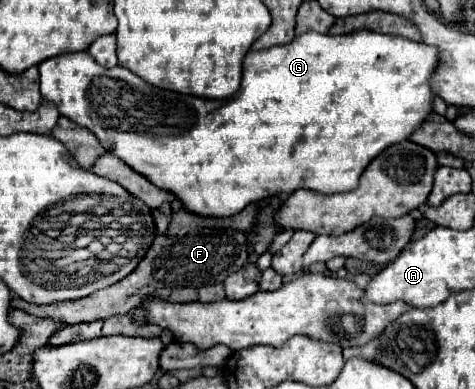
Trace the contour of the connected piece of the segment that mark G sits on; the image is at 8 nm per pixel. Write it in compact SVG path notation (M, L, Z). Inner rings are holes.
M356 31L354 35L326 35L326 33L304 33L296 37L288 45L270 47L264 51L248 51L244 57L244 75L242 85L238 93L234 93L228 99L212 101L212 99L198 99L192 95L180 95L170 93L164 89L158 89L150 83L144 83L138 75L128 71L122 65L116 67L102 67L94 59L90 59L88 51L76 51L76 53L62 53L56 57L50 57L38 65L40 71L40 93L44 99L50 99L60 111L60 115L72 119L74 123L88 127L94 135L98 135L100 143L106 151L118 155L124 163L128 163L134 171L142 173L146 179L152 179L156 187L172 191L188 211L206 215L206 217L230 217L240 213L246 205L272 197L272 195L290 195L296 189L314 189L320 193L342 193L352 191L358 187L358 179L364 171L364 167L370 165L372 159L376 159L386 147L400 143L402 139L410 139L410 135L422 127L426 115L432 111L434 91L430 87L430 79L434 77L434 71L438 69L438 47L426 45L412 39L402 39L402 35L382 35L376 31Z

